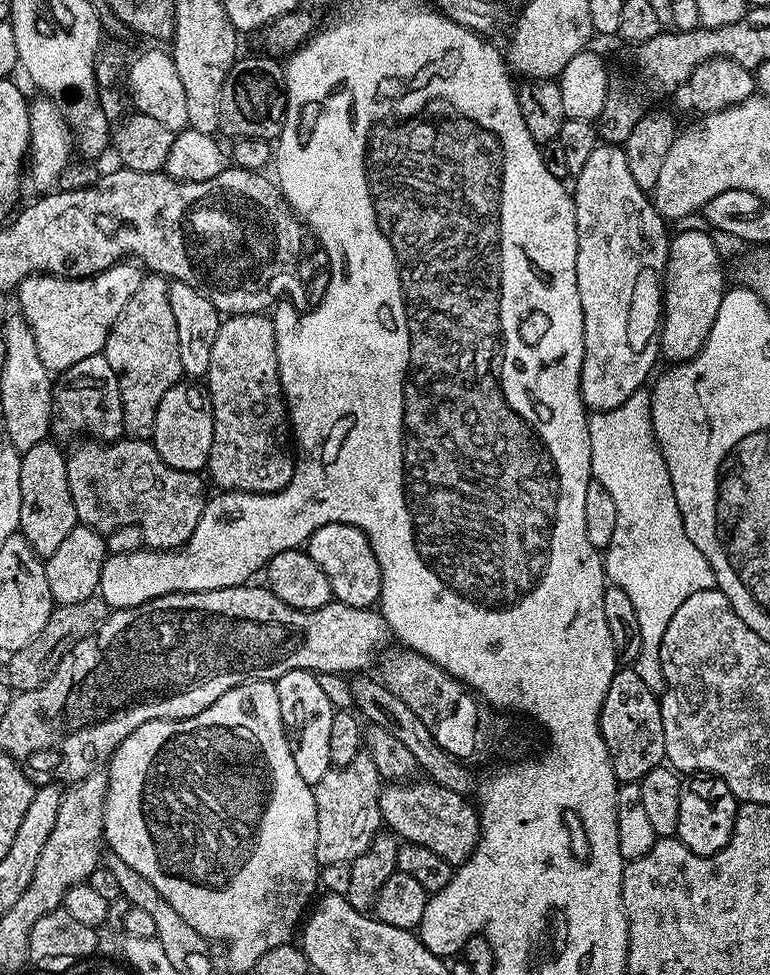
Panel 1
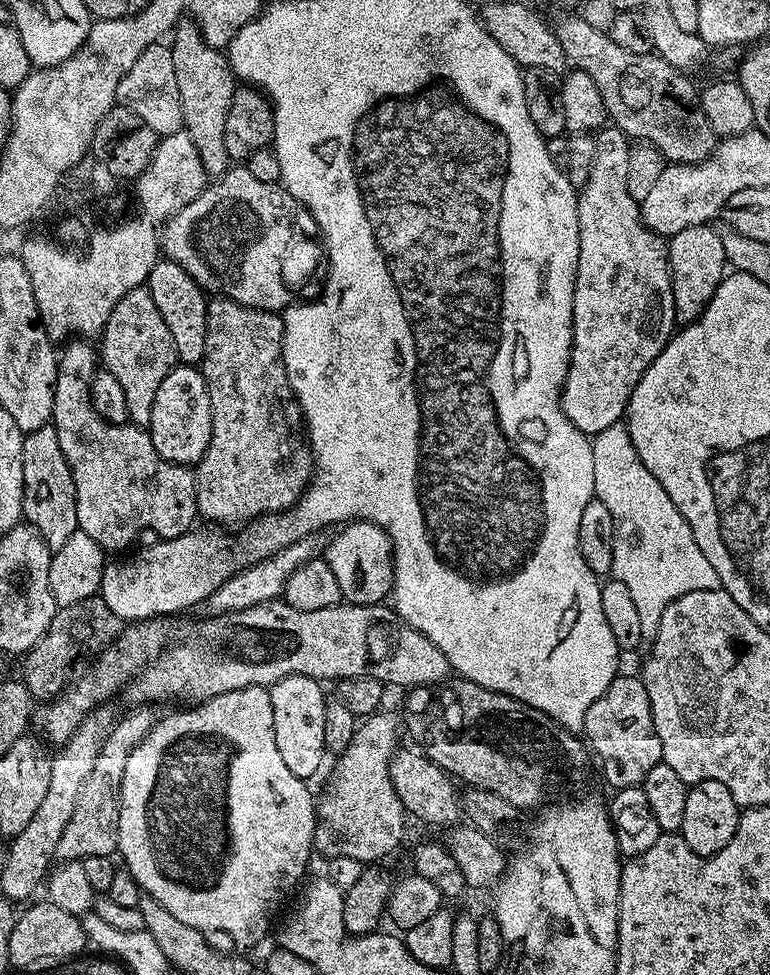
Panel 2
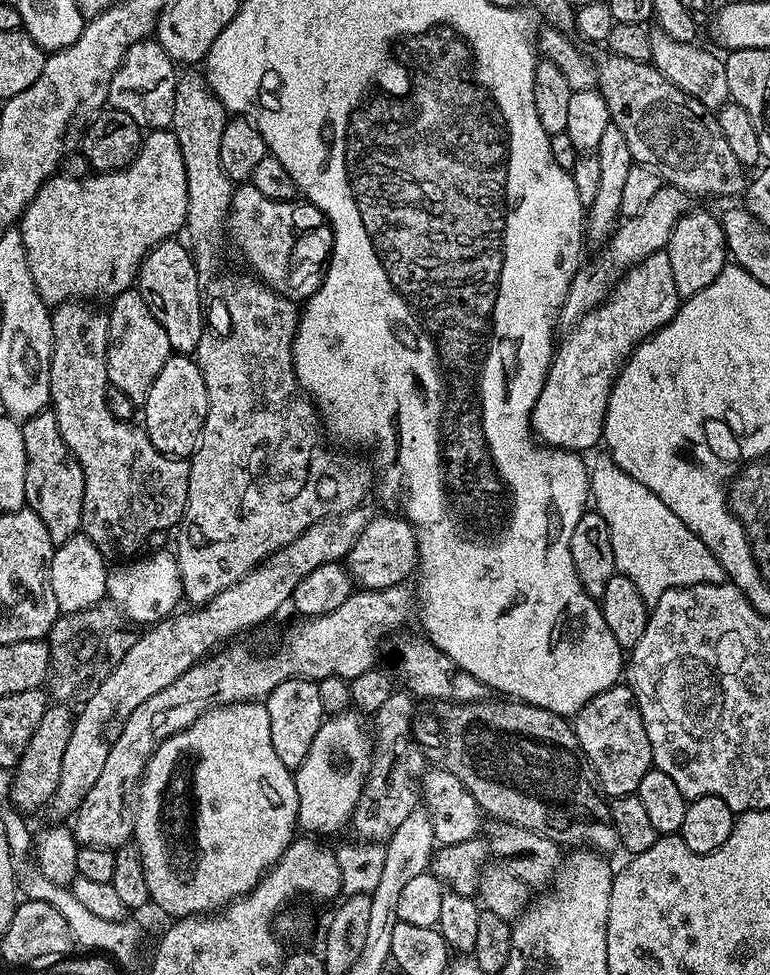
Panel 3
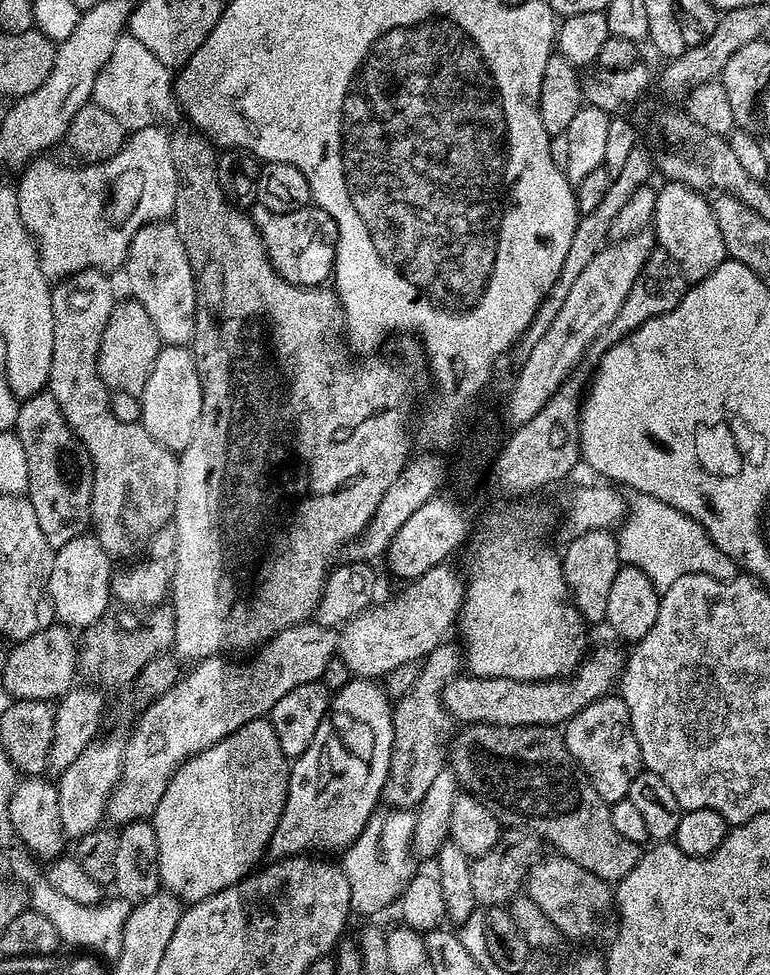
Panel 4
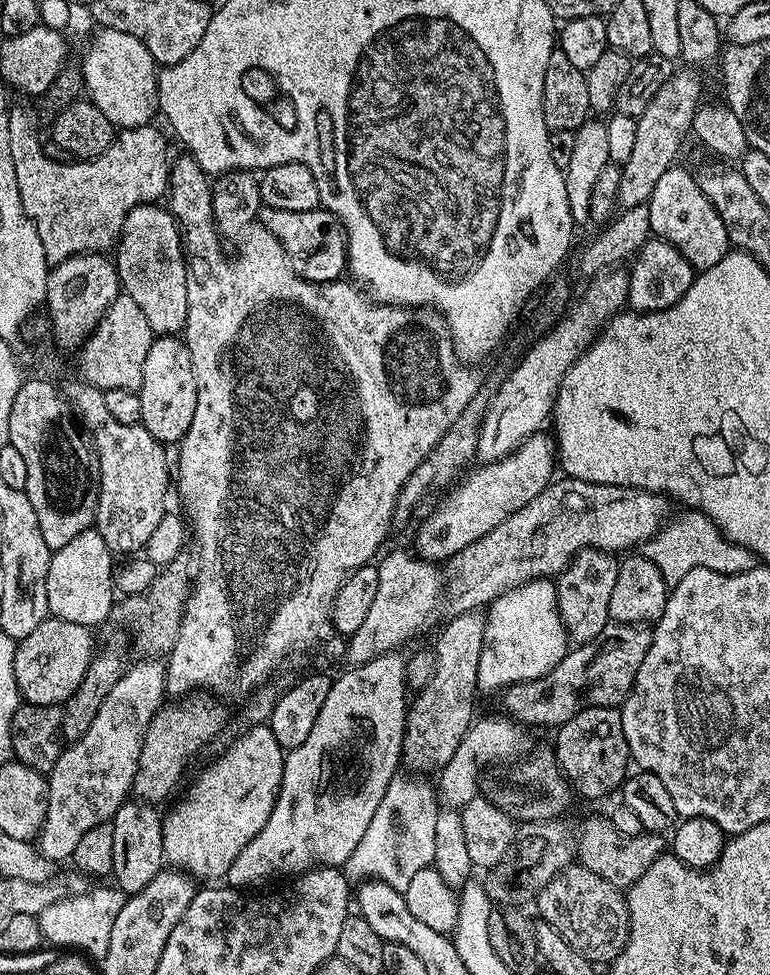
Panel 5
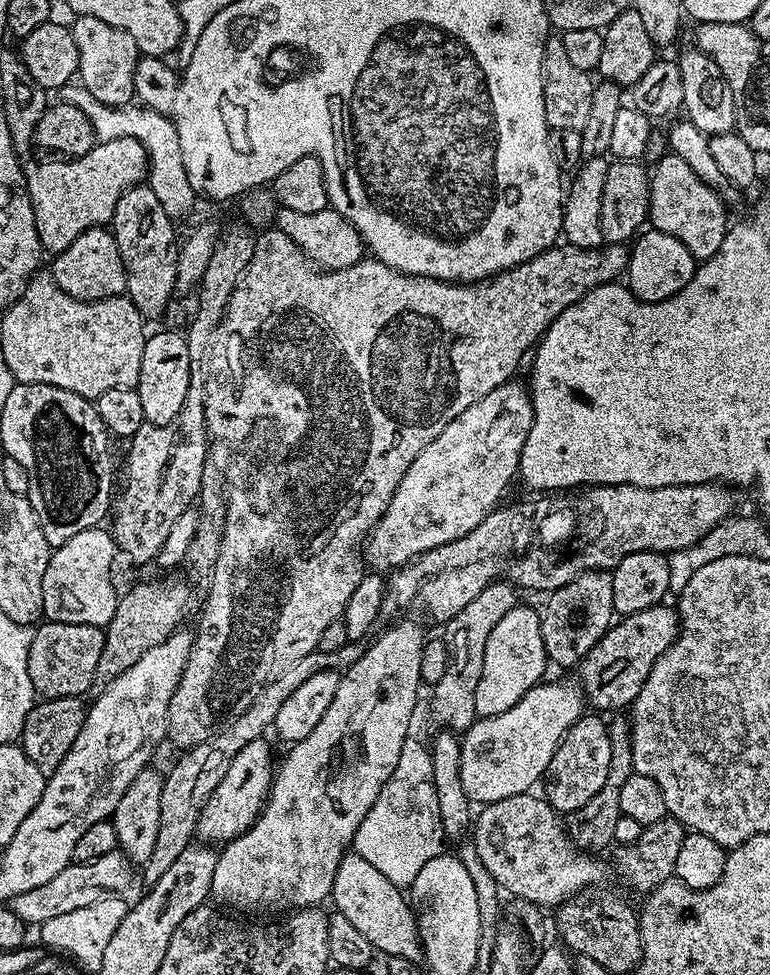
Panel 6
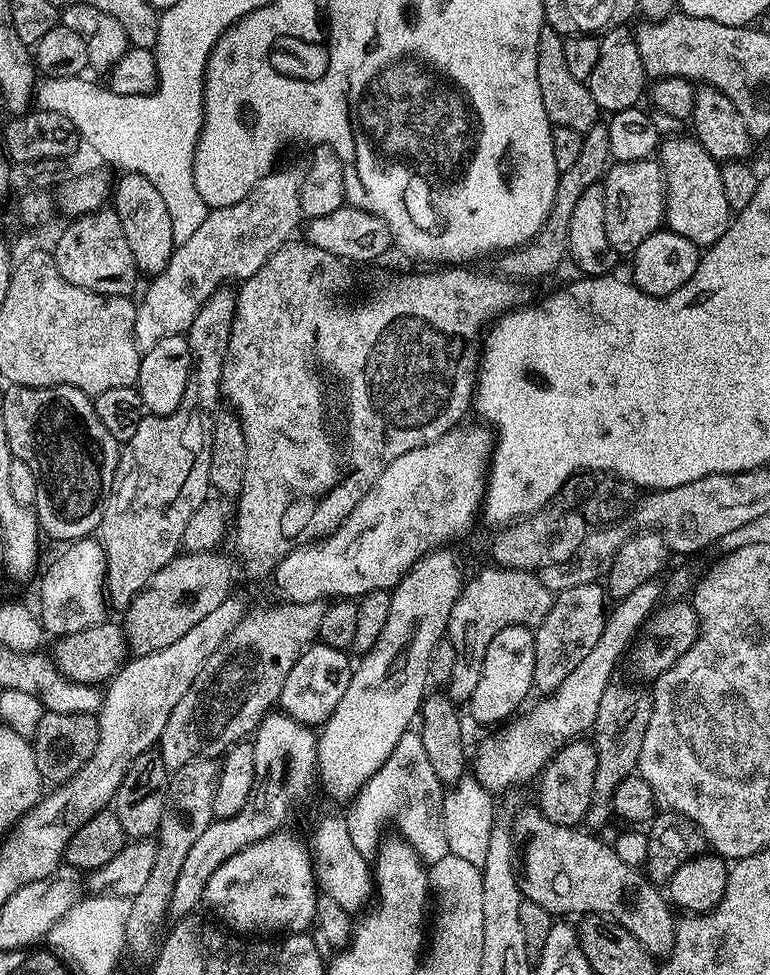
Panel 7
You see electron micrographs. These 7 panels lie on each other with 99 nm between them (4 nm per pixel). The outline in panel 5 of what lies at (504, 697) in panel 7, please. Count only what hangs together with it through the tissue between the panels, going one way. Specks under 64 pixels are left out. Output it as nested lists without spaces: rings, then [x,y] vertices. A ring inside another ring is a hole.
[[[551,579],[531,580],[487,605],[484,641],[478,658],[477,689],[507,689],[509,684],[542,678],[570,651],[568,632],[556,605],[556,585]]]

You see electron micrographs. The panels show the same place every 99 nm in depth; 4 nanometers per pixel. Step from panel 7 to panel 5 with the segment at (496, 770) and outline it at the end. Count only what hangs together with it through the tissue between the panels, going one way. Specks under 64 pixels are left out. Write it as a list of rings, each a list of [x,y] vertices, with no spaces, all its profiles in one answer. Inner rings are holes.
[[[488,716],[485,720],[477,719],[462,738],[462,742],[458,742],[454,758],[450,758],[450,762],[446,762],[446,766],[439,769],[438,796],[444,804],[448,803],[445,805],[449,809],[459,810],[470,803],[478,795],[476,783],[480,780],[480,771],[487,764],[498,763],[507,752],[514,751],[523,742],[525,729],[517,721],[500,716]]]

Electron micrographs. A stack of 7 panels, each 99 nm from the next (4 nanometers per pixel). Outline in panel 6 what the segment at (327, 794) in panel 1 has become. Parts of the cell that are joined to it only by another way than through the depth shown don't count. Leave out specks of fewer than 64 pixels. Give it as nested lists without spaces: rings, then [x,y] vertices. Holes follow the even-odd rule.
[[[493,582],[474,598],[474,602],[469,602],[453,620],[447,621],[446,641],[448,646],[448,668],[442,678],[431,685],[432,708],[436,711],[436,716],[441,720],[441,725],[447,726],[457,734],[468,731],[471,724],[478,718],[476,707],[474,706],[474,694],[478,690],[478,678],[482,678],[482,658],[486,654],[486,638],[510,610],[517,607],[517,589],[511,583]]]

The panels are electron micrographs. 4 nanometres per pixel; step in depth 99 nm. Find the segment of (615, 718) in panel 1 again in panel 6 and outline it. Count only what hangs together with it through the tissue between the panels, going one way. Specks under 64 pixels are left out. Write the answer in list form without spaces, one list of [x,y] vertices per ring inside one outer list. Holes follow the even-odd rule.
[[[585,714],[574,726],[566,730],[558,750],[554,750],[554,758],[550,762],[546,779],[542,784],[542,792],[549,806],[558,814],[567,814],[578,810],[578,806],[586,806],[598,790],[602,790],[602,782],[606,782],[606,774],[610,770],[610,734],[608,725],[596,716]]]

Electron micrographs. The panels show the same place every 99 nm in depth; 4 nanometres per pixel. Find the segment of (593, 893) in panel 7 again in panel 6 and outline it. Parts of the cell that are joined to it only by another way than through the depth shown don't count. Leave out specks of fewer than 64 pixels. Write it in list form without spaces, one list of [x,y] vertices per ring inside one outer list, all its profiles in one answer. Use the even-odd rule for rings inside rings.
[[[523,792],[510,798],[502,798],[502,802],[483,805],[475,813],[474,823],[470,828],[471,836],[470,844],[476,848],[478,858],[493,875],[494,882],[499,884],[509,897],[520,896],[524,900],[534,902],[542,910],[555,910],[570,897],[605,883],[603,862],[595,855],[573,848],[561,817],[549,806],[543,795]]]

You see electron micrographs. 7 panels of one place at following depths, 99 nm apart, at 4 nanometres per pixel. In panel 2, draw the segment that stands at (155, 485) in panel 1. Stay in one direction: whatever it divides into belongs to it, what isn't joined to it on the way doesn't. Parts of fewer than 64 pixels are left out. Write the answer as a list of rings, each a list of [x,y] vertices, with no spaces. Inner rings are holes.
[[[76,338],[71,342],[63,345],[62,351],[58,356],[58,363],[56,365],[56,385],[54,386],[54,406],[52,407],[52,419],[50,421],[52,428],[58,434],[58,443],[62,445],[62,454],[66,454],[66,462],[70,466],[70,474],[74,478],[74,498],[76,499],[76,505],[78,506],[78,522],[76,523],[77,529],[86,534],[90,534],[90,538],[94,538],[94,542],[98,542],[103,545],[105,549],[111,550],[111,548],[124,548],[128,543],[133,543],[134,540],[134,528],[132,532],[132,512],[137,512],[144,521],[142,521],[143,527],[154,530],[165,540],[173,540],[179,536],[185,536],[189,530],[193,527],[192,524],[195,520],[198,520],[198,513],[196,510],[196,473],[191,467],[183,464],[175,464],[169,460],[164,460],[162,454],[158,454],[158,450],[154,450],[154,442],[152,441],[152,435],[150,435],[143,427],[137,426],[131,422],[126,424],[111,424],[106,422],[98,414],[98,410],[94,410],[92,405],[92,394],[90,391],[90,381],[98,371],[98,352],[95,347],[92,348],[87,339]],[[96,504],[120,504],[116,508],[116,516],[108,516],[103,520],[100,517],[100,512],[96,509]]]

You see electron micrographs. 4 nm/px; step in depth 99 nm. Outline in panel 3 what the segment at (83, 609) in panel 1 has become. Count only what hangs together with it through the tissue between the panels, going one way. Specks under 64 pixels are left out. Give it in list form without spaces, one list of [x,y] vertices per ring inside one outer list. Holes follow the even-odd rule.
[[[104,607],[57,615],[54,626],[48,631],[46,643],[52,665],[48,667],[46,688],[53,701],[72,702],[75,696],[77,701],[87,700],[110,678],[114,666],[126,658],[126,650],[135,642],[137,633],[131,627],[112,628],[113,609]]]

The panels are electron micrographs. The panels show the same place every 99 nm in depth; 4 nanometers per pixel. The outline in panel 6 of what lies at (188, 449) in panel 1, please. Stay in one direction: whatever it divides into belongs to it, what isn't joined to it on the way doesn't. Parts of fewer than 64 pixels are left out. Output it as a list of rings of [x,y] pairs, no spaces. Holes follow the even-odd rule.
[[[156,332],[147,337],[142,350],[142,370],[138,374],[136,393],[142,398],[142,414],[149,425],[170,422],[182,410],[190,390],[194,357],[188,349],[188,337],[180,332]]]

